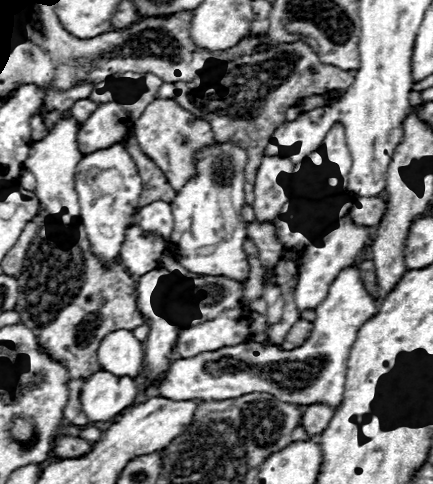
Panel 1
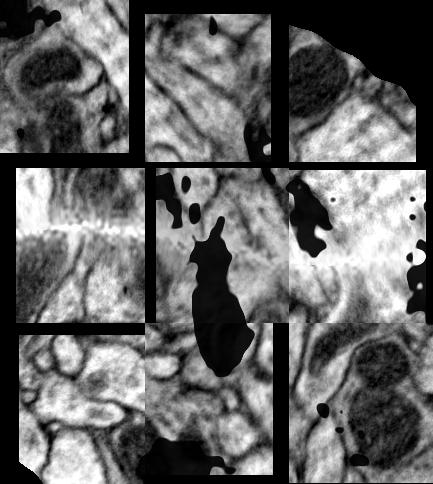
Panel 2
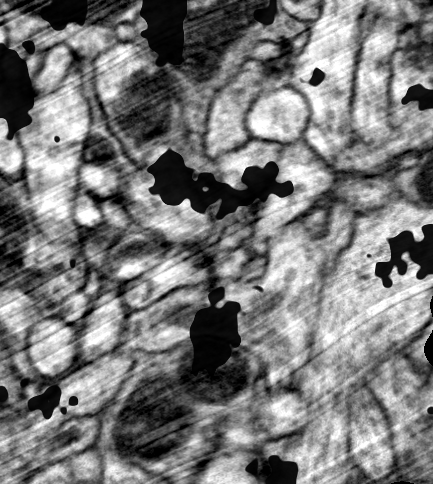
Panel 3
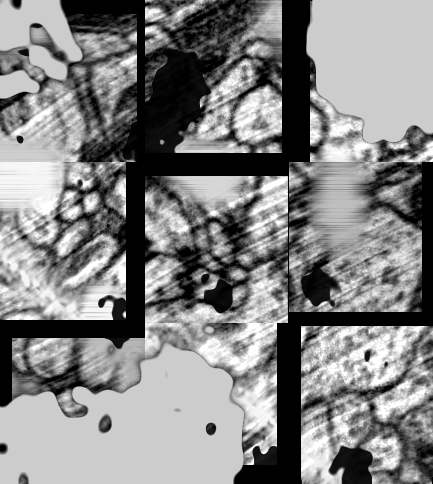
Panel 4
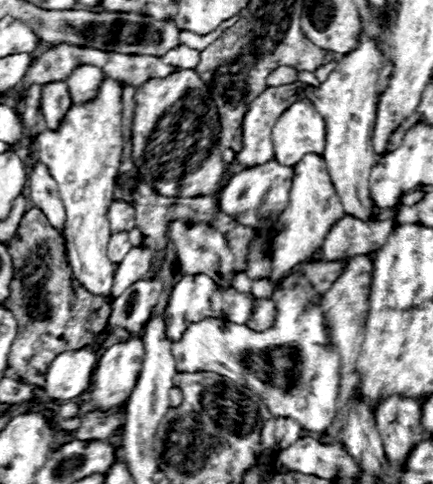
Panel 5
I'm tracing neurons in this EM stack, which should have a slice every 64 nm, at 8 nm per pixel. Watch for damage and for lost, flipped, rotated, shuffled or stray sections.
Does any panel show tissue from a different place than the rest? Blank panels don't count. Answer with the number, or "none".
none

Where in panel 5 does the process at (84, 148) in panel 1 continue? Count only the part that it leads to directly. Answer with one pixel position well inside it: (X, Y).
(85, 82)

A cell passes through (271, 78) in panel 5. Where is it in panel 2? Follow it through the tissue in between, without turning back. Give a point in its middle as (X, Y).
(108, 128)

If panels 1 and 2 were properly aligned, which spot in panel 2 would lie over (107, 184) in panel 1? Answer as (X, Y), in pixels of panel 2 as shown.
(115, 373)

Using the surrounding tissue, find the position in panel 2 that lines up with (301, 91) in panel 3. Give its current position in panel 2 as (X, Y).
(154, 144)

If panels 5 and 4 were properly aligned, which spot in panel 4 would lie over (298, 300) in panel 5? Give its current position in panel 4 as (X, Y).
(270, 284)

